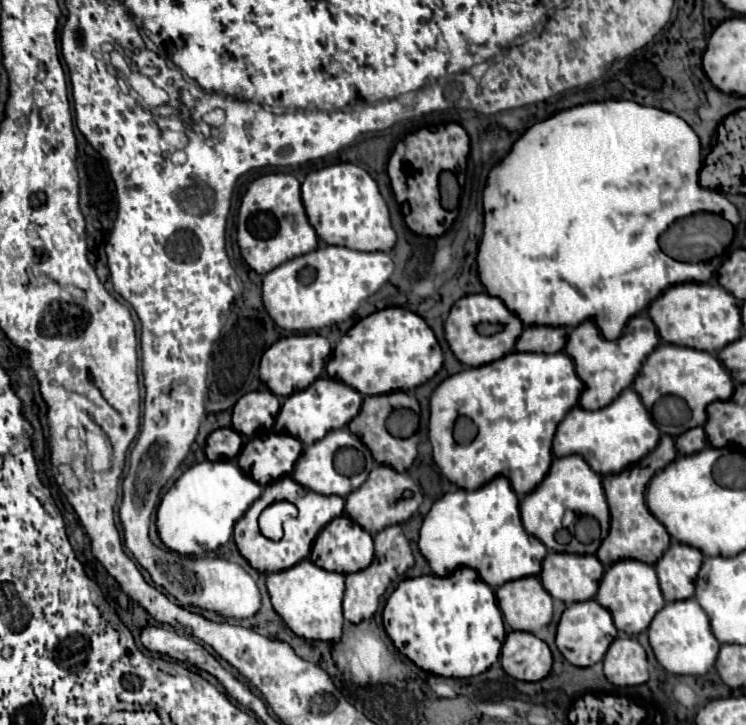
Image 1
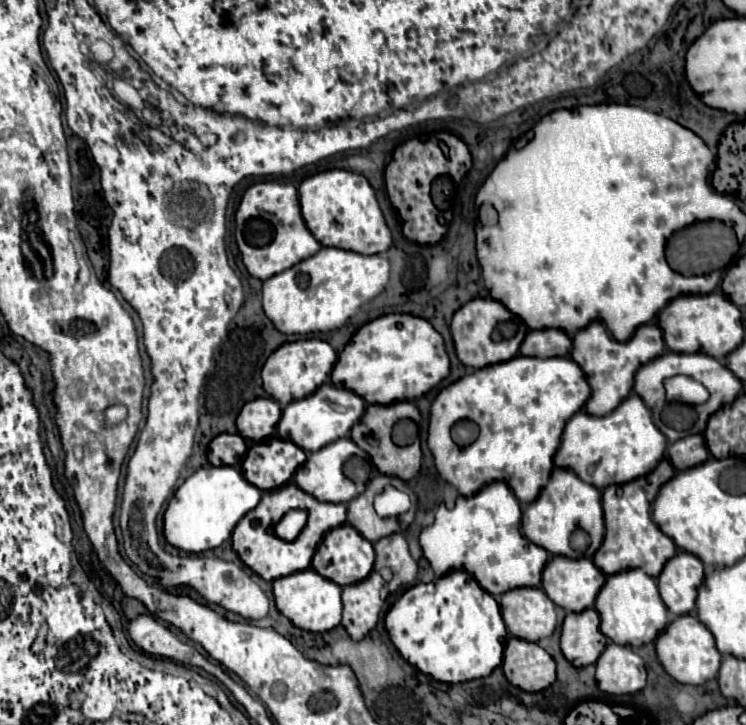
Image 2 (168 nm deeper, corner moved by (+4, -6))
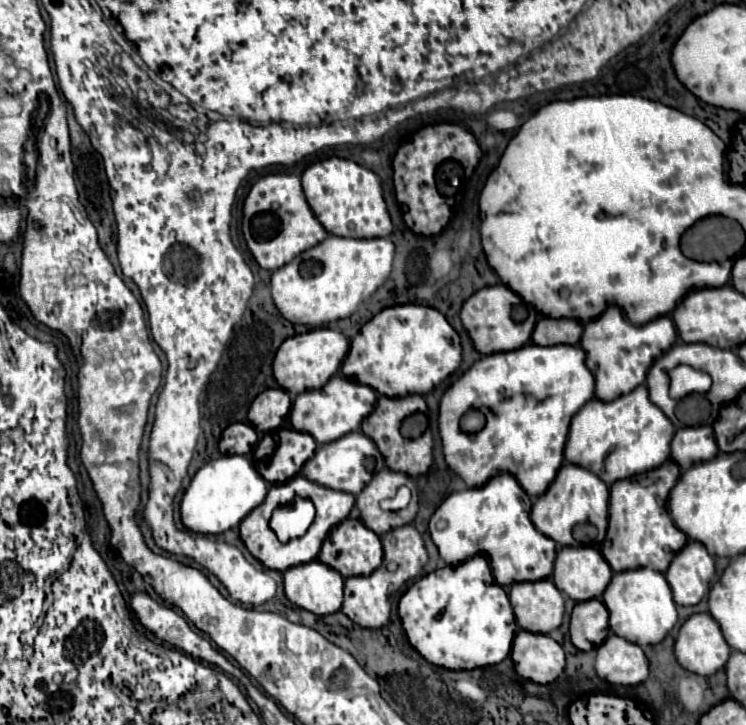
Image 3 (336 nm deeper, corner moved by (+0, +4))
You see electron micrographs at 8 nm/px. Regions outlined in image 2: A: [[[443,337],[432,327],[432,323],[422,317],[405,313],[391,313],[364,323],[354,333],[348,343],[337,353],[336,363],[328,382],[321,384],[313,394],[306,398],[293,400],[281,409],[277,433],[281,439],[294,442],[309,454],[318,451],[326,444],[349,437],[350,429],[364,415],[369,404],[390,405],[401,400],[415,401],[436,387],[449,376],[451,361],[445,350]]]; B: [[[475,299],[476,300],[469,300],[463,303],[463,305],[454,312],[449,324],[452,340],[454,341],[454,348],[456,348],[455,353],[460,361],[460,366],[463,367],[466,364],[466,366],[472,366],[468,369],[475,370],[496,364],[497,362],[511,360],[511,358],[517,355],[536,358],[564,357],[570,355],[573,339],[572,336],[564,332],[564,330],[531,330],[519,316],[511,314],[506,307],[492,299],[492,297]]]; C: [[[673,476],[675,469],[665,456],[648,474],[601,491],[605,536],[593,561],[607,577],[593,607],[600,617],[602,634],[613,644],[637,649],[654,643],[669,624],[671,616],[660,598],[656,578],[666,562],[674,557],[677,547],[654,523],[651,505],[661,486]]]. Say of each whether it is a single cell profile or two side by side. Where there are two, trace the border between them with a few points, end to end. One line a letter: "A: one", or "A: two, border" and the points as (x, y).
A: two, border (328, 382), (330, 381), (338, 387), (351, 389), (367, 404)
B: two, border (529, 329), (518, 347), (519, 354)
C: two, border (607, 576), (619, 570), (637, 567), (655, 578)

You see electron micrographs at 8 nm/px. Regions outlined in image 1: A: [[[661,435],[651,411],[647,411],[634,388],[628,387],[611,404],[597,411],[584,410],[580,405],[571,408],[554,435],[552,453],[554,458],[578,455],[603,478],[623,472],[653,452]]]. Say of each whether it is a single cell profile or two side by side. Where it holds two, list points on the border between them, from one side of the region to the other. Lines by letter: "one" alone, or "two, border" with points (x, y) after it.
A: one

